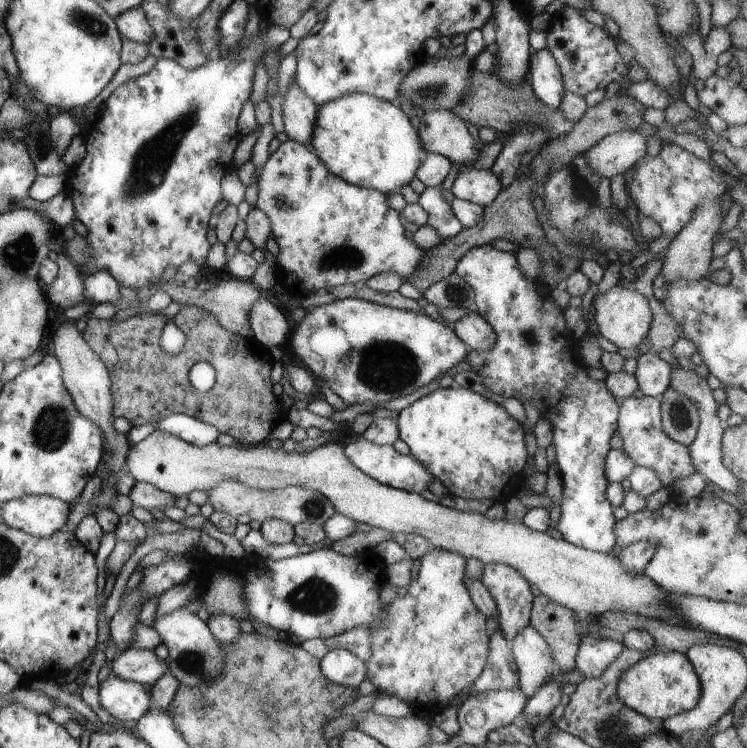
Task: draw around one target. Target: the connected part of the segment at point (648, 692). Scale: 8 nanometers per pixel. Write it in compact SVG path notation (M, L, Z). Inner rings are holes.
M660 651L648 654L627 668L617 684L618 698L631 709L646 718L663 721L674 715L691 711L700 700L701 684L692 663L685 653L678 651Z

